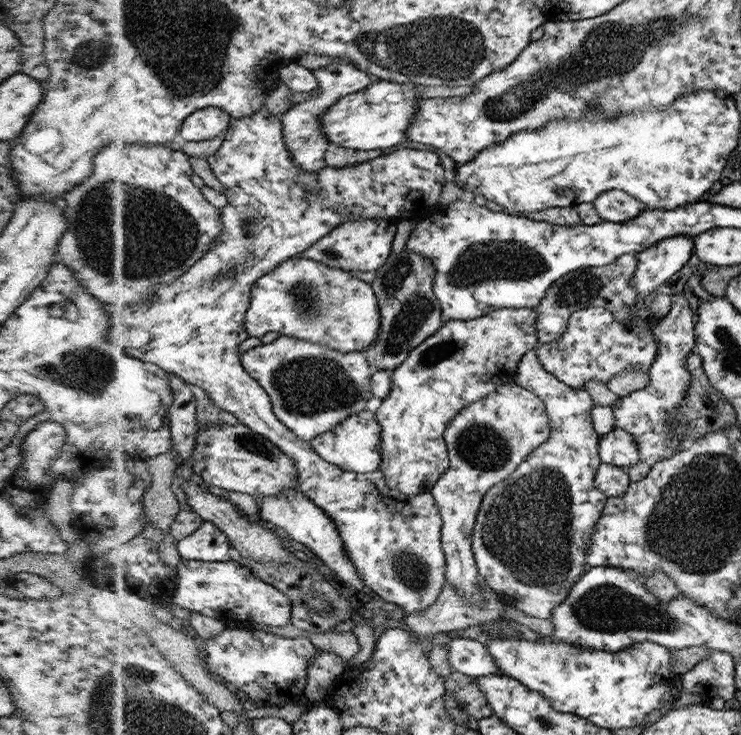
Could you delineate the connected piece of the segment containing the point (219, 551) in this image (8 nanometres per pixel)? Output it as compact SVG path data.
M205 521L200 530L179 541L183 558L204 562L232 560L234 548L230 537L217 525Z

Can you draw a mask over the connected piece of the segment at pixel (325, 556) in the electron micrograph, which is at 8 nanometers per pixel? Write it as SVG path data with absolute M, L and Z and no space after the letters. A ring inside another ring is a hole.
M292 491L278 497L260 496L258 499L261 508L260 516L262 518L281 526L296 541L308 546L342 580L346 580L350 586L358 589L361 592L362 598L366 598L366 600L376 598L374 592L366 587L361 571L357 569L357 566L353 563L353 559L349 557L348 550L345 549L345 539L342 538L337 522L334 522L328 511L319 507L314 499L311 499L303 491L298 491L297 493Z

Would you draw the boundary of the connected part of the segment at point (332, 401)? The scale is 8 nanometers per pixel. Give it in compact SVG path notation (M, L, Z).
M280 335L272 343L249 350L243 358L246 370L273 398L278 418L310 442L361 413L373 397L373 370L364 352L342 352L317 342Z

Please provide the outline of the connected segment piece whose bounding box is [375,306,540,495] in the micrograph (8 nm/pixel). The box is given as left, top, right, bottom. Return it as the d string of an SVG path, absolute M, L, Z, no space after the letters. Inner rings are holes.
M536 306L498 309L485 314L484 317L477 316L472 321L444 320L436 334L413 349L406 360L392 370L393 388L389 396L381 400L381 405L375 413L382 426L380 471L391 488L407 495L431 492L437 480L449 467L447 448L443 439L447 424L465 406L480 401L497 390L492 388L490 374L492 378L500 380L496 384L515 383L516 368L522 358L529 350L536 350L540 346L537 318Z

